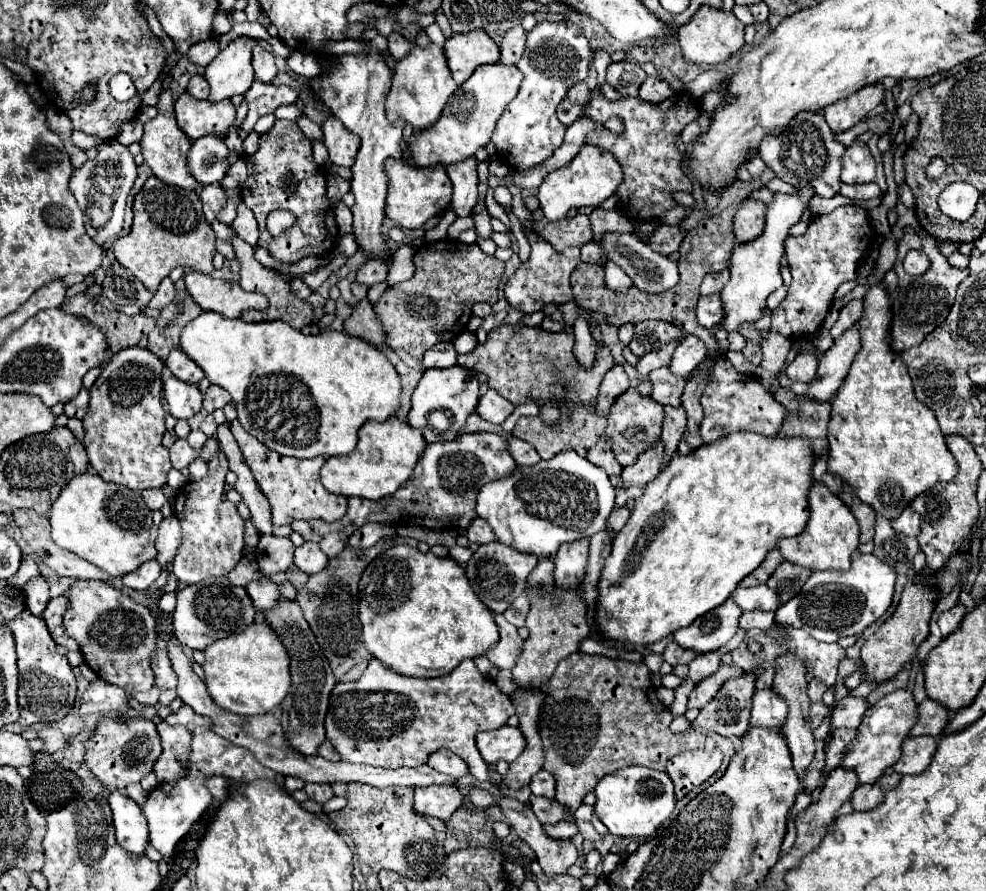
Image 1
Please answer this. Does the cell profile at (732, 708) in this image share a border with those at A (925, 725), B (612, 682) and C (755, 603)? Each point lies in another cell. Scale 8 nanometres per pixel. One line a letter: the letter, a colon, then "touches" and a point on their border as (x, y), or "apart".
A: apart
B: touches (700, 730)
C: apart

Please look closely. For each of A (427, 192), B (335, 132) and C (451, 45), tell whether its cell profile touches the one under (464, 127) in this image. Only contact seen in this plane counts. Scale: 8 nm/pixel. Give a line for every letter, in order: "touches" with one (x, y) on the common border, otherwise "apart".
A: touches (429, 166)
B: apart
C: touches (474, 71)

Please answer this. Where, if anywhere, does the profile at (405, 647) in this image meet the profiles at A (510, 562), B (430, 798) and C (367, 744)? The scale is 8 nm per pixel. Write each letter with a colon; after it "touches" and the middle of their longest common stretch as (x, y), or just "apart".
A: touches (475, 593)
B: apart
C: touches (417, 676)

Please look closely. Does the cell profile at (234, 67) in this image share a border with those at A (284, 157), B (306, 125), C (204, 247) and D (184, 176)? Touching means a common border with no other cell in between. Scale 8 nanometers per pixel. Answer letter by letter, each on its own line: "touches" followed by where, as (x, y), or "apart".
A: apart
B: apart
C: apart
D: apart

